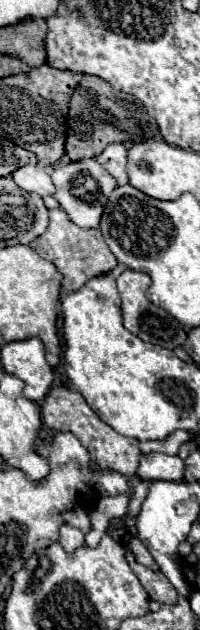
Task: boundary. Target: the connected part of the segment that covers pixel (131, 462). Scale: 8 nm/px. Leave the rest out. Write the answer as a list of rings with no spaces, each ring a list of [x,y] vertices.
[[[54,387],[43,400],[40,408],[48,428],[56,432],[72,432],[82,442],[82,446],[90,452],[90,460],[96,464],[96,470],[112,470],[126,478],[136,476],[136,468],[140,462],[138,440],[122,436],[116,430],[112,430],[106,422],[102,422],[80,393],[64,387]]]

